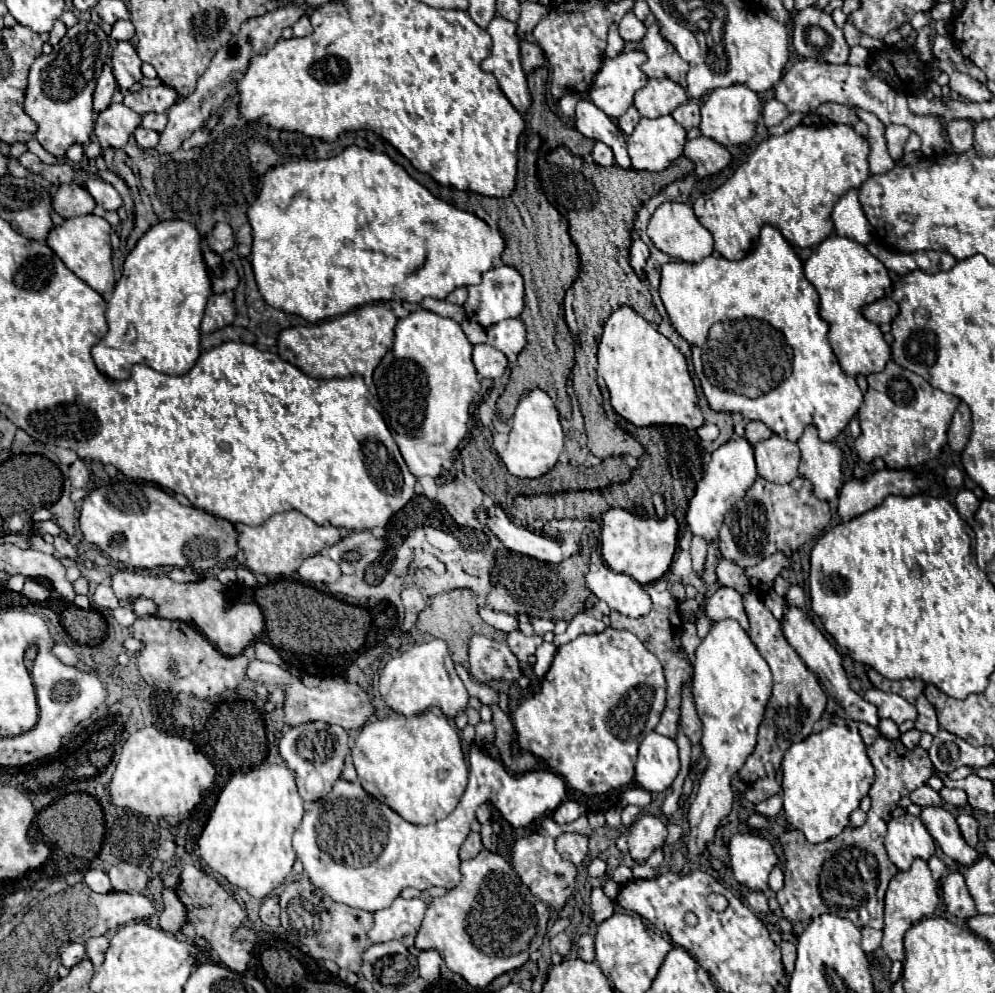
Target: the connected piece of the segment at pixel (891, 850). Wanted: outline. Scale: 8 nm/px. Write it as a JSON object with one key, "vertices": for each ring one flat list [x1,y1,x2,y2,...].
{"vertices":[[903,815,903,817,897,817,897,819,891,819,887,823,887,835,885,835,885,849,887,849,887,855,889,859,895,863,897,869,901,871,907,871,913,863,913,859,921,857,921,859,929,859,933,853,935,853,935,843,933,843,933,837,929,835,929,831,925,829,923,821,919,817,913,817,913,815]]}

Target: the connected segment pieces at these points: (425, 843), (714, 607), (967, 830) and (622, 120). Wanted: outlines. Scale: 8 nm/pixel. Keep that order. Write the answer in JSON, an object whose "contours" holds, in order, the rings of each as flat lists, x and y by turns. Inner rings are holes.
{"contours":[[[473,745,469,753,469,785,455,811,445,819,431,825,407,823,385,803,365,793,359,783,339,779,327,797,307,807,305,817,293,835,293,847,313,885,323,889,323,893,337,903,375,913,387,909,405,887,423,891,435,885,445,889,459,885,459,847,469,835,475,809,481,803,493,801,495,795,503,795,503,803,499,799,499,809,505,809,503,817,513,827,525,827,531,821,551,815,567,799,565,783,555,773,531,771,529,787,527,777,509,775,501,763],[493,779,503,779,503,793,499,793,501,789]],[[719,587,707,601,705,605,705,613,713,619,713,621,721,621,721,619,735,619,745,631,749,629,749,621,743,609,743,597,741,593,737,593,731,587]],[[963,813,963,815,957,817,957,825,959,825,961,835,963,835,963,839,967,841,967,845,975,847,975,845,979,843,979,837,977,837,977,831,979,831,977,819,971,817,971,815,965,815,965,813]],[[631,105,631,107,627,109,627,113,625,113,625,115,621,115,621,117,617,119,617,123,619,123,619,129,621,129,625,135,631,135,631,133,633,133,633,129,635,129,635,125,639,123,639,119,641,119,639,111]]]}

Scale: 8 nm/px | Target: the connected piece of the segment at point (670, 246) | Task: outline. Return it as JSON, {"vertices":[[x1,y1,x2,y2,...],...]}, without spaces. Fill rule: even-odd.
{"vertices":[[663,203,651,217,647,233,655,247,667,253,673,259,681,259,685,263,699,263,713,253,713,237,711,233,697,221,693,207,687,203]]}

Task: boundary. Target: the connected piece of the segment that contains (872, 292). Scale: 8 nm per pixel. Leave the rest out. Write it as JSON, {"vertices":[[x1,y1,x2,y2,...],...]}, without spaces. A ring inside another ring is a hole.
{"vertices":[[831,235,817,245,813,255,805,261,805,277,819,293,819,315,829,323,827,339,841,369,851,377,867,377,883,371,885,363,891,359,891,349,885,343,881,329,863,317,861,307,875,303,879,297,885,297,891,291,893,281,887,267,861,243]]}

